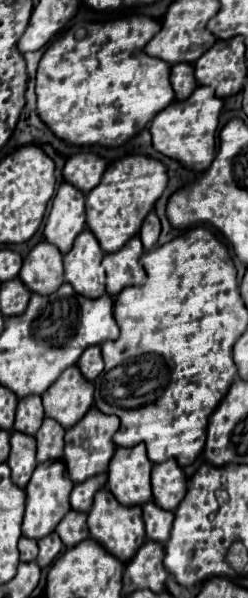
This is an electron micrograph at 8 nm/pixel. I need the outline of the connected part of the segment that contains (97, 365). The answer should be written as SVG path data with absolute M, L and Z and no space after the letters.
M91 345L83 351L83 355L77 361L83 377L87 377L89 381L93 381L101 371L103 371L103 357L101 357L101 347L99 345Z

